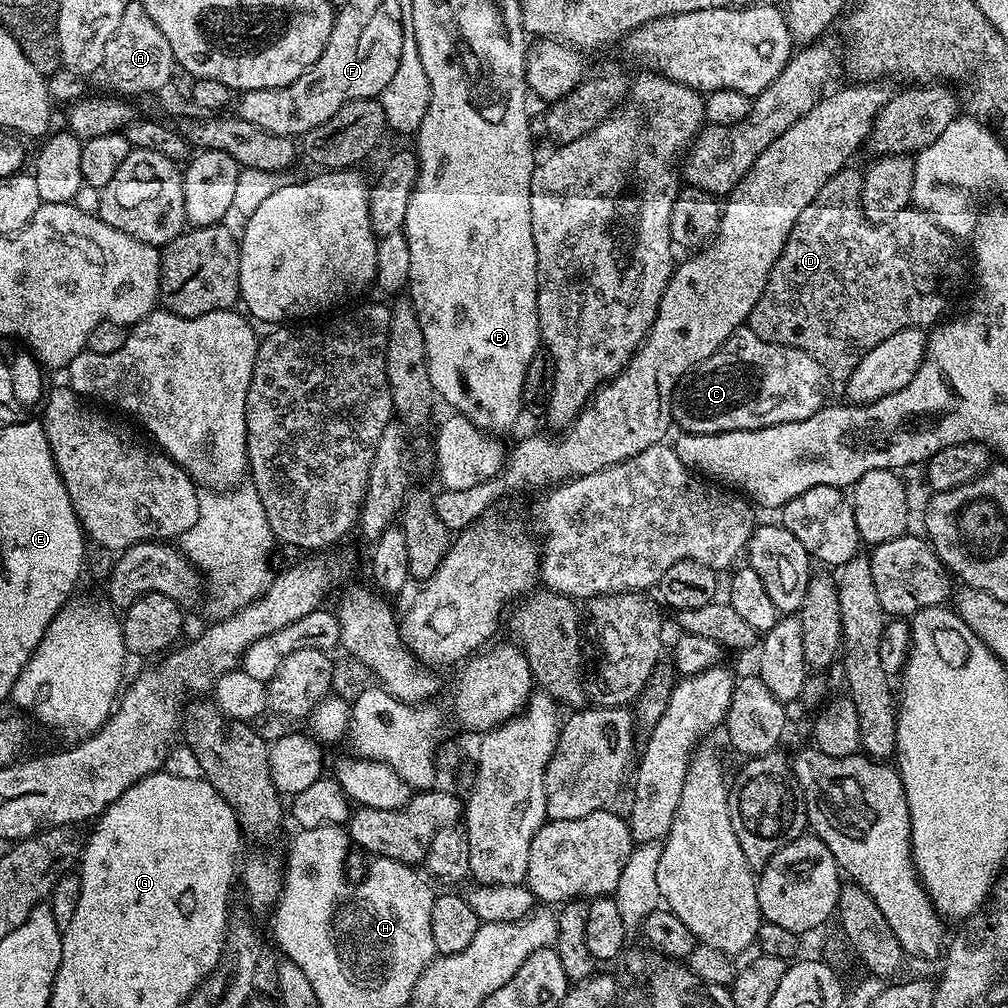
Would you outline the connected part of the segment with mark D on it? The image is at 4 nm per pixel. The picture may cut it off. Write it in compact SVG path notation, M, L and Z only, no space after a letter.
M852 166L841 168L838 174L834 174L828 179L826 186L822 186L822 190L818 190L814 202L810 202L810 206L806 206L806 210L802 210L802 214L798 214L798 222L794 222L794 230L790 230L790 238L786 238L786 246L782 250L778 262L774 262L774 270L770 270L766 290L762 294L762 298L758 298L754 310L748 316L746 325L751 332L758 334L758 338L762 338L766 342L781 344L787 348L802 350L806 354L810 354L810 358L814 358L814 362L818 362L818 366L822 366L825 377L829 381L848 381L850 374L854 374L854 366L858 366L858 362L862 362L862 358L866 358L866 354L870 354L870 350L874 350L874 346L878 346L878 342L886 342L886 338L890 338L890 334L898 334L898 330L907 328L935 325L945 315L943 312L944 307L948 304L948 295L952 292L952 280L956 280L960 276L960 252L956 249L957 237L942 230L942 226L938 226L932 216L927 216L921 208L915 206L898 210L898 214L894 214L894 218L890 218L886 222L871 224L864 216L860 205L860 187L863 181L863 175L859 171L855 172Z

